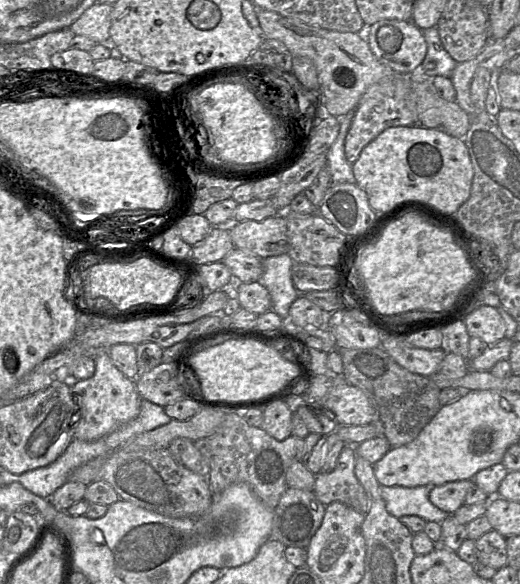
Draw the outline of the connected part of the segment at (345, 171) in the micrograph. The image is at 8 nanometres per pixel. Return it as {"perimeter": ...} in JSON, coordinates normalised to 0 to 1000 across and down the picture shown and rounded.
{"perimeter":[[[677,188],[660,200],[646,200],[654,211],[652,229],[629,260],[629,284],[638,301],[640,317],[654,313],[685,315],[677,281],[667,276],[662,255],[663,238],[681,195],[683,188]]]}

